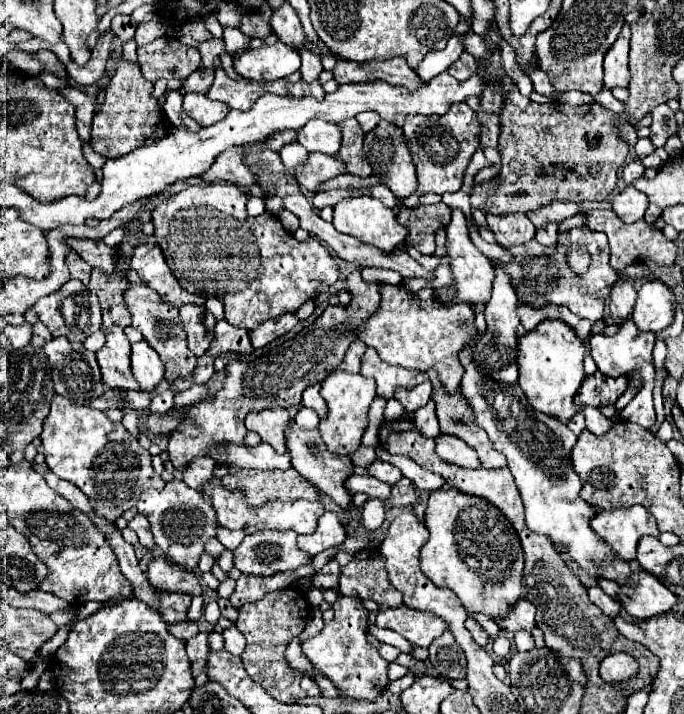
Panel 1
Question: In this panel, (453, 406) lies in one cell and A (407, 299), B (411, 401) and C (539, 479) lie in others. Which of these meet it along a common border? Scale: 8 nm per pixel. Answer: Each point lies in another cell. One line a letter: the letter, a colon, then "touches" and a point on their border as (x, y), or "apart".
A: touches (440, 380)
B: touches (431, 386)
C: touches (483, 427)

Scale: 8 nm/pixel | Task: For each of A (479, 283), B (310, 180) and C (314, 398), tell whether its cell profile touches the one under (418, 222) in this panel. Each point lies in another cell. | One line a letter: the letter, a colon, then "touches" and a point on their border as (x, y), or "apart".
A: touches (450, 218)
B: apart
C: apart

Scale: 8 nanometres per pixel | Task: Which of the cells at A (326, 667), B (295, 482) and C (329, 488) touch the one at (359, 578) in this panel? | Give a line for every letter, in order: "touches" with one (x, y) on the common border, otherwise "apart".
A: touches (351, 596)
B: apart
C: apart

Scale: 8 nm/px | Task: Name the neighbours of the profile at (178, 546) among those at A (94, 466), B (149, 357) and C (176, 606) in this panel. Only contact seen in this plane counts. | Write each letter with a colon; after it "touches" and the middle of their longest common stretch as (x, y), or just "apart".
A: touches (147, 489)
B: apart
C: apart

